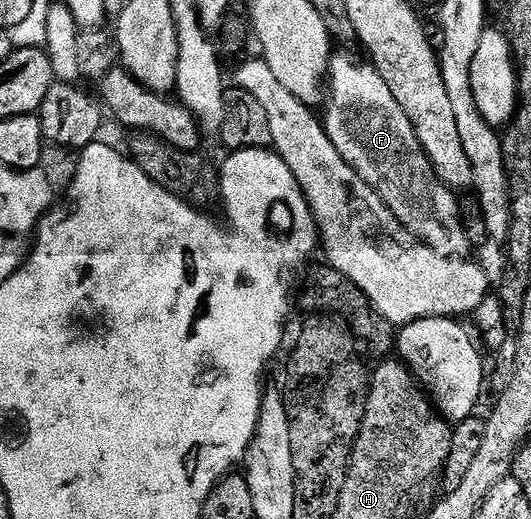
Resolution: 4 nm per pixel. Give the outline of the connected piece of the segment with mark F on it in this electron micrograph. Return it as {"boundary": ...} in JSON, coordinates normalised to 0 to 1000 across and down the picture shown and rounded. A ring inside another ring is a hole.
{"boundary":[[[625,106],[620,152],[612,162],[612,202],[616,200],[616,210],[605,216],[608,249],[620,258],[627,281],[635,281],[635,297],[642,297],[642,304],[650,304],[650,312],[657,312],[657,320],[665,320],[665,328],[672,328],[672,335],[680,335],[680,343],[687,343],[687,351],[695,351],[695,358],[702,358],[702,366],[710,366],[710,374],[729,391],[733,405],[740,405],[744,418],[750,420],[783,459],[800,464],[808,476],[815,482],[823,482],[823,489],[831,489],[832,493],[878,495],[881,491],[879,447],[872,441],[870,420],[864,418],[864,393],[857,387],[859,372],[844,362],[840,355],[834,355],[831,343],[815,328],[815,320],[808,312],[808,304],[800,297],[793,274],[785,274],[785,258],[778,250],[778,235],[770,235],[770,227],[763,227],[763,212],[755,212],[755,204],[748,198],[748,189],[740,189],[740,179],[733,173],[733,166],[725,166],[725,150],[718,150],[718,143],[706,133],[704,123],[693,119],[689,114],[684,116],[674,116],[669,108]]]}

